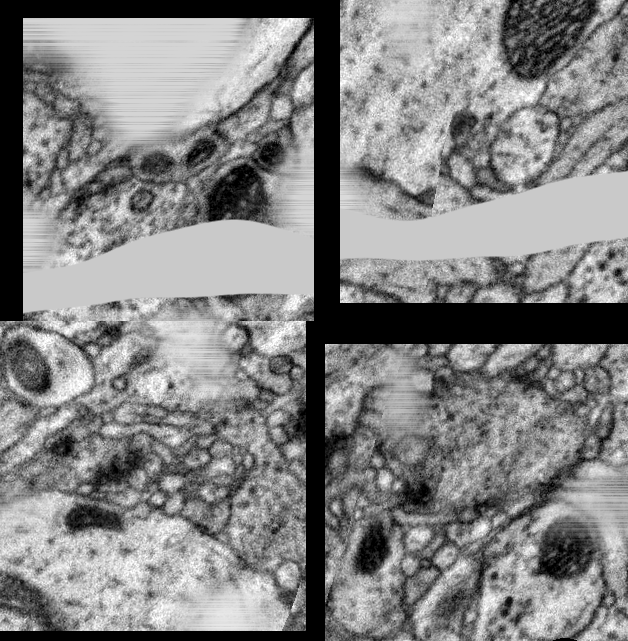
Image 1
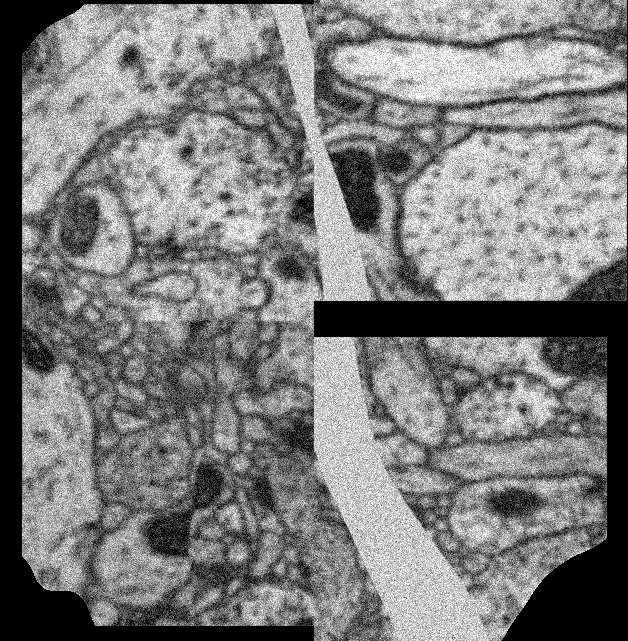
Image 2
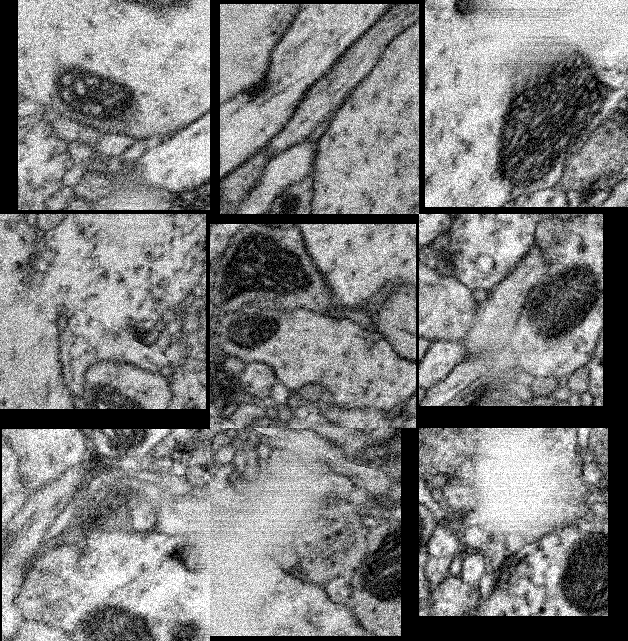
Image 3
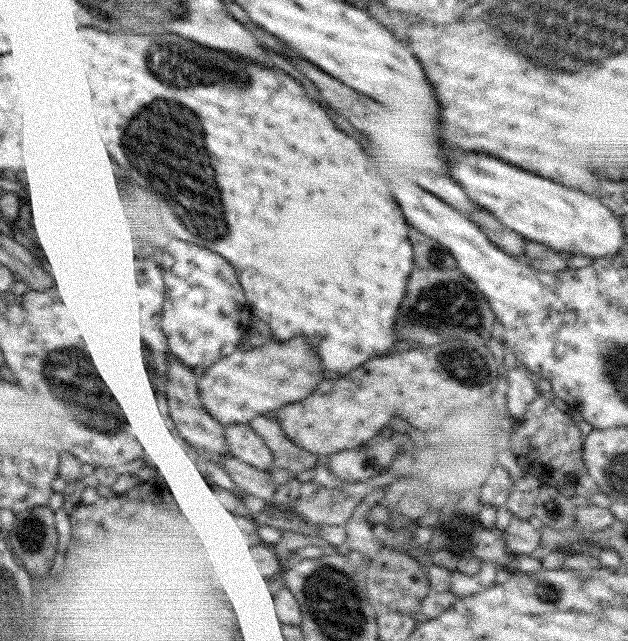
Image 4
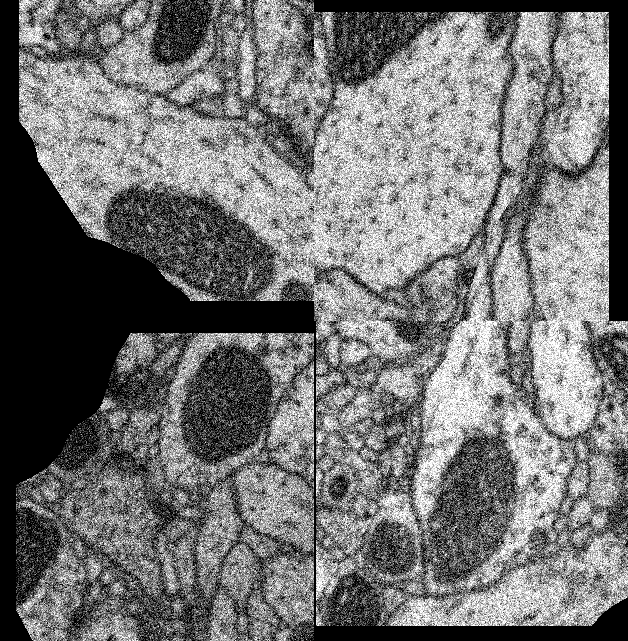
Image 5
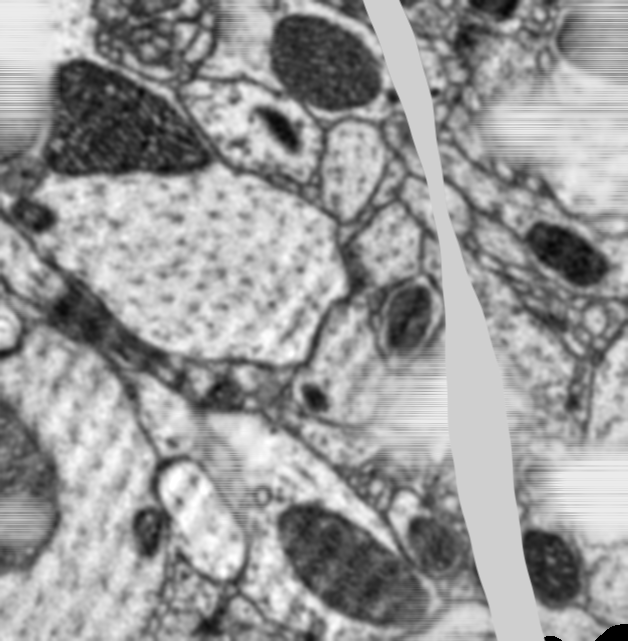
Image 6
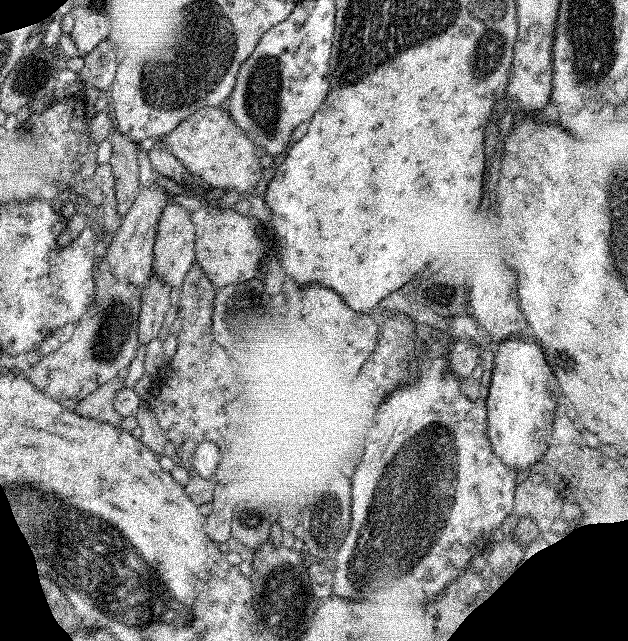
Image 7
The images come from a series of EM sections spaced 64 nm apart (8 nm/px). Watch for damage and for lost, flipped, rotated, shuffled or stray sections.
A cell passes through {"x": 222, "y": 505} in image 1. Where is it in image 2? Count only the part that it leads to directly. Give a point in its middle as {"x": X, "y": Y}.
{"x": 107, "y": 439}

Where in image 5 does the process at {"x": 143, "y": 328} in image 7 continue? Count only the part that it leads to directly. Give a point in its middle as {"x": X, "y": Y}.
{"x": 221, "y": 631}

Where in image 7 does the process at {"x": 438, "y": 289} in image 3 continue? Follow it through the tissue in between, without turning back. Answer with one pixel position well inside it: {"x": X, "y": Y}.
{"x": 208, "y": 143}

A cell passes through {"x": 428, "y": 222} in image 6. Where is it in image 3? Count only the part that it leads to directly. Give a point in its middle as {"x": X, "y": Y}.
{"x": 445, "y": 358}

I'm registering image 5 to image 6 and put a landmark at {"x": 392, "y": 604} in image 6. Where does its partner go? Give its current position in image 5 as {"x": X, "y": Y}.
{"x": 459, "y": 569}

